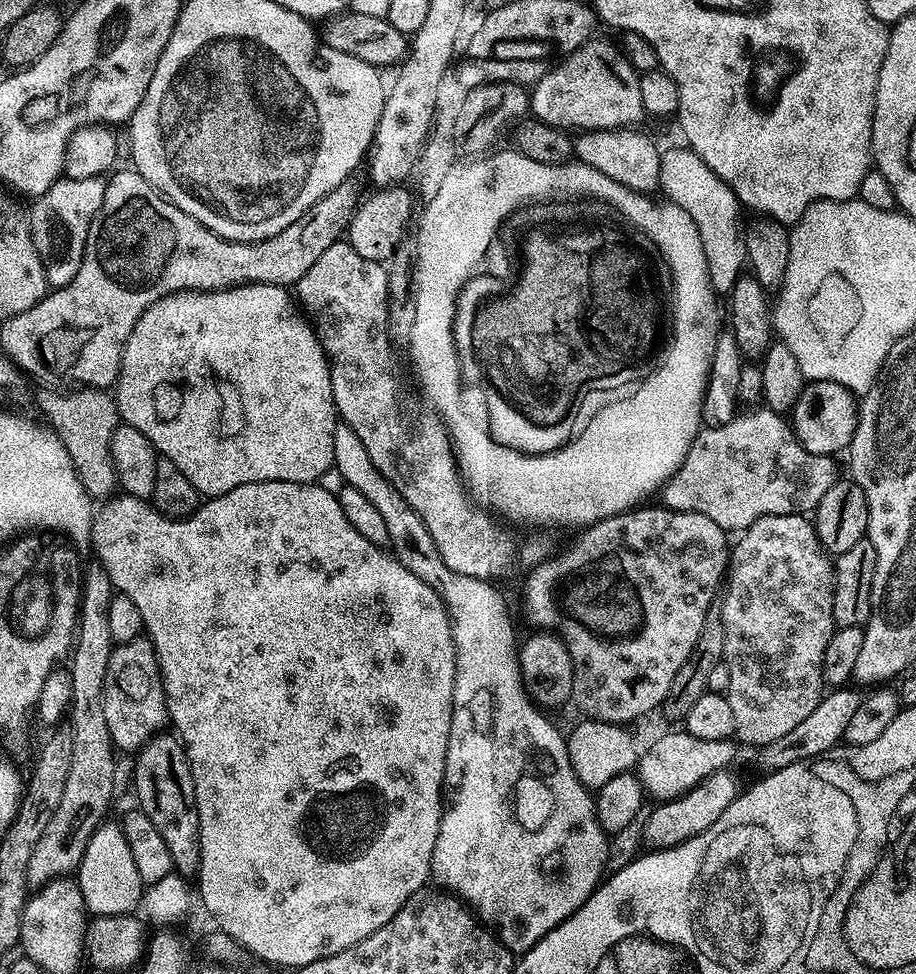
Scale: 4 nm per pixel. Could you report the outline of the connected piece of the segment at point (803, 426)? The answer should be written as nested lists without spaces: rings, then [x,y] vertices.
[[[813,380],[805,383],[800,392],[790,413],[790,425],[796,433],[796,441],[810,454],[835,457],[836,452],[843,453],[851,445],[857,415],[857,399],[846,390],[846,386],[838,386],[838,382]]]

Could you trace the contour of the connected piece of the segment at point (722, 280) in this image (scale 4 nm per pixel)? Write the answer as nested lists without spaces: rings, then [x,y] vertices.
[[[689,148],[682,150],[665,149],[661,153],[659,182],[662,192],[671,203],[686,211],[698,228],[706,256],[708,277],[712,291],[719,297],[732,292],[734,282],[747,265],[745,244],[740,224],[742,205],[732,190]]]

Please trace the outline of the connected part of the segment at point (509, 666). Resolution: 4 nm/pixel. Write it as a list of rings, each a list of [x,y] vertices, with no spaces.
[[[343,422],[337,423],[334,430],[334,458],[332,459],[334,472],[341,476],[344,484],[354,486],[356,490],[362,490],[370,502],[382,513],[382,519],[386,521],[388,531],[388,544],[390,551],[410,574],[417,575],[424,582],[430,585],[448,607],[448,616],[452,619],[452,633],[456,642],[456,674],[454,676],[454,706],[452,707],[452,717],[450,718],[450,742],[446,746],[446,770],[444,771],[444,813],[440,819],[440,829],[438,830],[438,842],[434,842],[434,854],[432,855],[431,879],[435,881],[441,889],[455,894],[491,931],[496,939],[501,940],[508,951],[513,954],[523,954],[529,952],[531,948],[539,942],[550,930],[554,930],[566,918],[573,916],[580,907],[583,906],[596,891],[605,875],[608,865],[609,837],[606,835],[604,827],[598,822],[596,817],[596,801],[593,793],[574,774],[574,766],[570,766],[570,754],[568,753],[568,741],[565,733],[559,732],[546,717],[545,713],[530,699],[524,691],[524,679],[520,677],[520,661],[518,659],[518,638],[512,634],[512,622],[508,618],[508,608],[504,605],[504,600],[500,597],[500,592],[489,581],[478,578],[466,578],[464,574],[454,574],[446,562],[442,562],[442,554],[438,554],[438,546],[434,546],[434,538],[426,530],[426,522],[418,518],[418,514],[394,490],[391,483],[370,462],[370,454],[366,454],[366,446],[362,446],[362,441],[350,426]]]

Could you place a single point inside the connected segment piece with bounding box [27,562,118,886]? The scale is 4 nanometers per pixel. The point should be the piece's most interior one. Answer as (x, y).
(89, 786)

